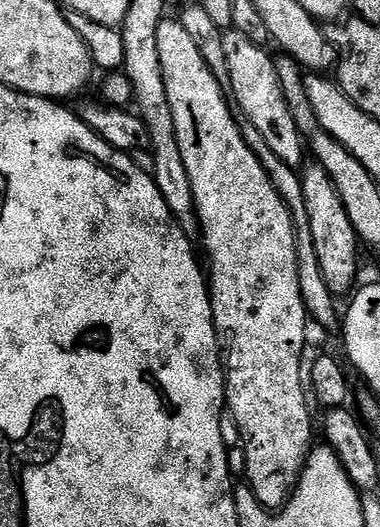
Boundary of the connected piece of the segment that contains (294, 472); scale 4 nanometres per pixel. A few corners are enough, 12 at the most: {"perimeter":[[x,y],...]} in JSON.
{"perimeter":[[173,16],[159,64],[245,478],[315,445],[287,204]]}

